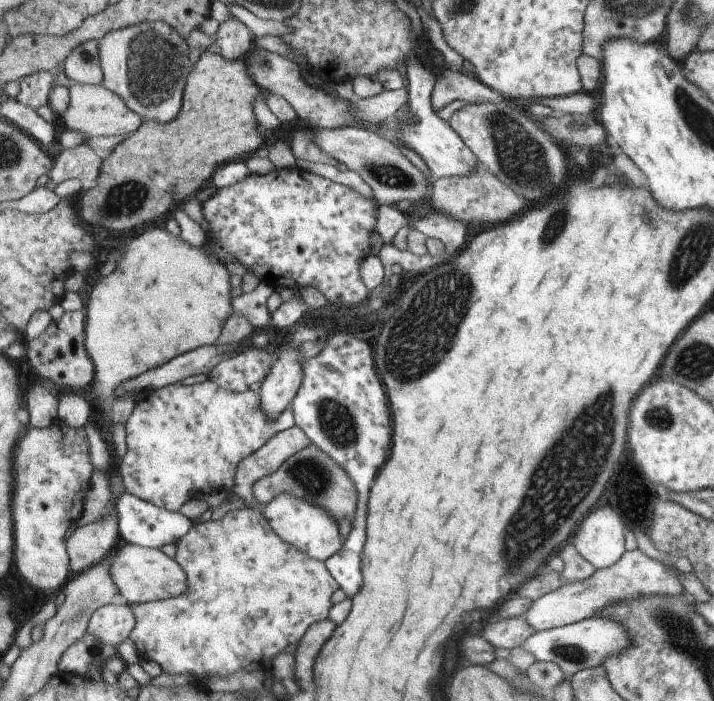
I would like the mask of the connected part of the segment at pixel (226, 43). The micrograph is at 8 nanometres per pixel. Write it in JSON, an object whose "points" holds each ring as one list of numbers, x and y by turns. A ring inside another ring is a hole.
{"points":[[236,17,220,24,215,40,221,48,220,54,227,60,245,58,248,51,255,46,250,29]]}

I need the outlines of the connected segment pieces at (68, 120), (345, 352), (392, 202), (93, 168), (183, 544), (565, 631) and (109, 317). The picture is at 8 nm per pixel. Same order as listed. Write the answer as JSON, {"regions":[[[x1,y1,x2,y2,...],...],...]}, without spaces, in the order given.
{"regions":[[[75,83,70,87,69,108,64,112,62,118,67,128,81,132,85,135,85,140,95,136,126,136,126,139,129,134,135,134,144,123,143,118,133,112,119,94,109,90,103,84]],[[347,332,330,335,327,344,319,356,303,360,305,380,292,408,297,425,305,430,312,444,333,456,356,484,360,496,359,512,357,524,349,534,365,536,371,486,391,452,391,408,371,346]],[[341,126,335,130,311,128,311,132,315,134,315,140,323,152,337,158,339,164,358,174,369,185,374,198,381,206,396,207,397,202,401,200,419,202,431,198,429,178,405,156,399,146,393,144,391,139,386,139,372,130,355,126]],[[89,144,65,149,50,172,50,179,57,185,69,178,78,178,85,186,94,185,100,175,103,158]],[[239,509,238,511,233,511,227,514,225,518,221,520,209,520,205,523,197,523,191,527,191,530,176,544,177,546,177,556,175,560,182,564,182,567,189,572,189,592,185,596,179,596,179,598,160,600,160,601,149,601,146,603,142,602,128,602,121,594,115,596,115,600,111,602,112,604,125,604,131,608,131,612,137,617,136,627,131,636,129,636,130,641,135,645,135,648,140,656,140,658,151,659,157,662,161,666,161,671,165,674,170,674,175,676,175,674,192,674,196,682,201,682,204,676,207,674,233,674,233,672,239,672,239,670,249,670,259,671,263,670,267,673,270,672,271,662,279,652,283,652,287,646,291,644,297,644,307,628,315,622,321,622,329,616,329,610,333,606,331,598,333,594,339,590,339,584,333,576,329,576,328,564,326,562,314,559,313,557,307,556,301,549,296,546,289,544,288,541,283,540,276,532,273,530,272,525,265,518,265,515,261,510,253,509]],[[593,615,585,620,549,629,534,634,523,646,530,650,539,661,551,661,558,664,567,677,572,677,584,670,596,669,610,657,627,653,634,646,630,630,609,615]],[[166,226,163,228,155,227,142,232,140,235,132,238,131,241,125,243,121,256,117,261,117,265,113,272,107,277,101,277,90,290,89,302,87,302,86,312,86,328,85,328,85,344,88,353,91,355,95,365,95,380,91,385,94,392,101,393,101,398,97,396,97,403,99,404,96,410,99,413,100,425,104,427,113,426,112,413,117,399,117,388,121,388,121,384,127,380,133,380,141,374,147,374,150,370,163,367,165,364,171,362,181,355,204,348,205,346,214,346,221,338,225,324,228,323,233,316,233,296,231,296,231,274,225,267,225,262,219,262,217,258,213,258,206,247,190,246,181,240,180,236,175,236,167,230]]]}

